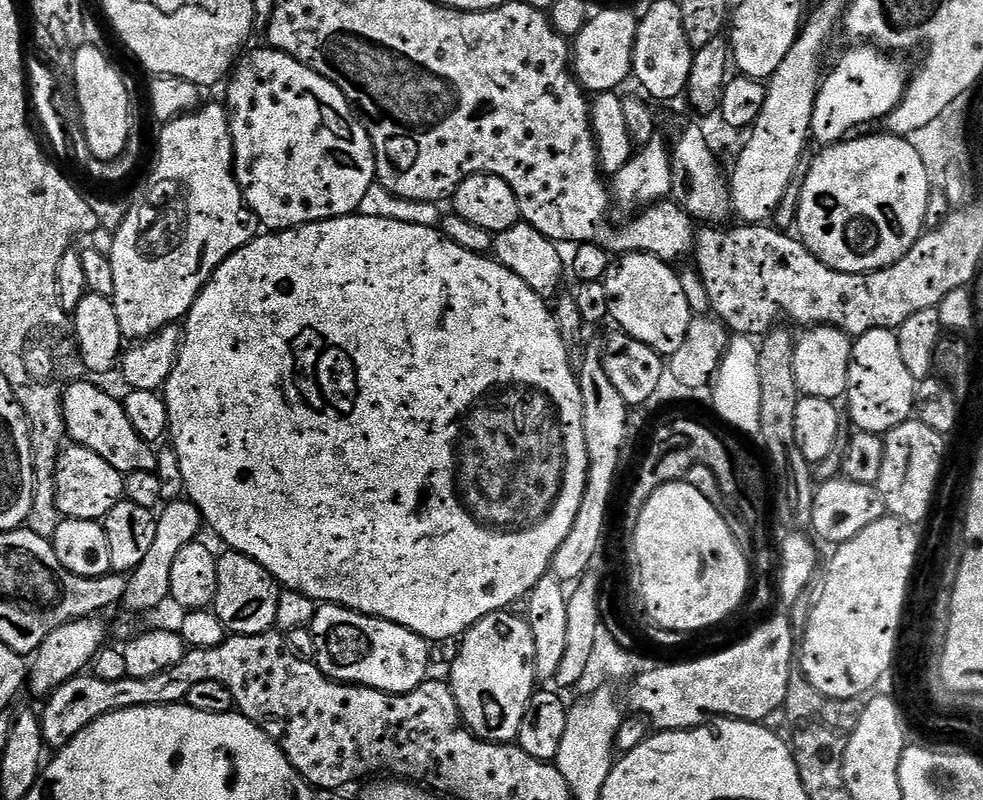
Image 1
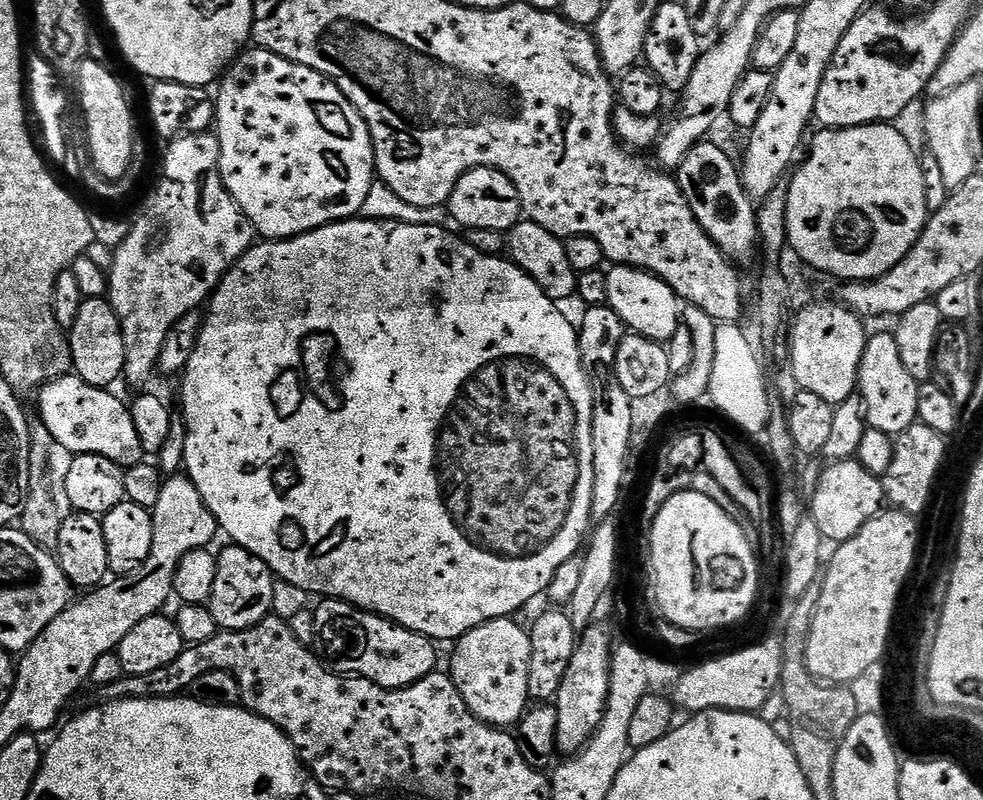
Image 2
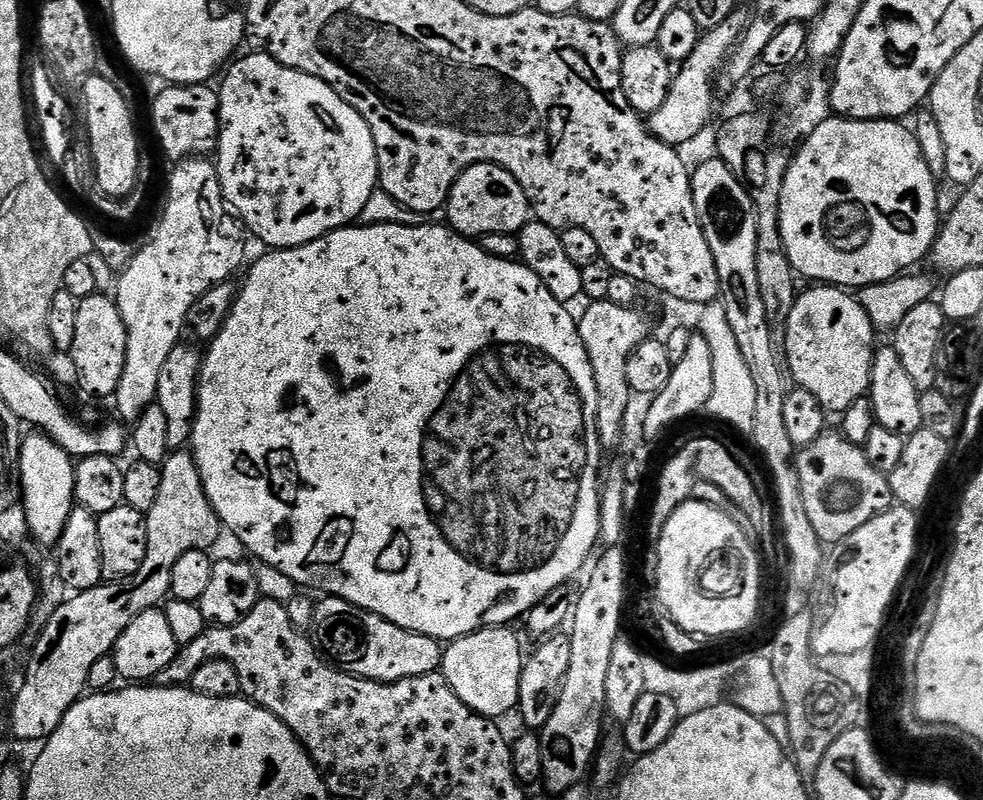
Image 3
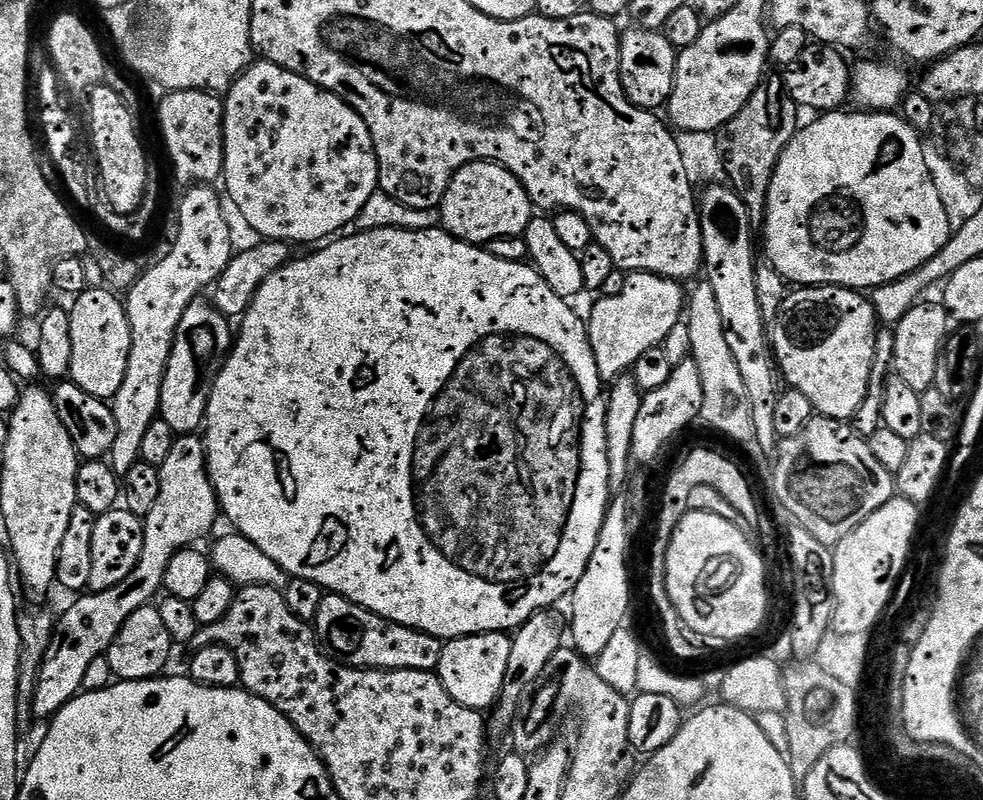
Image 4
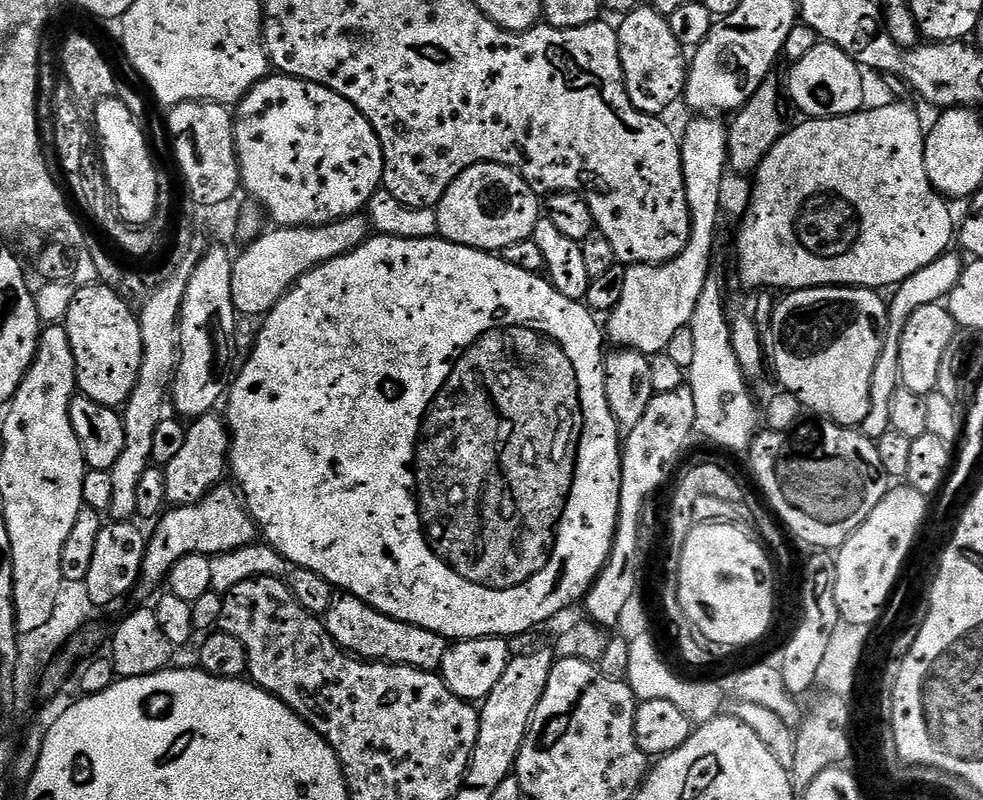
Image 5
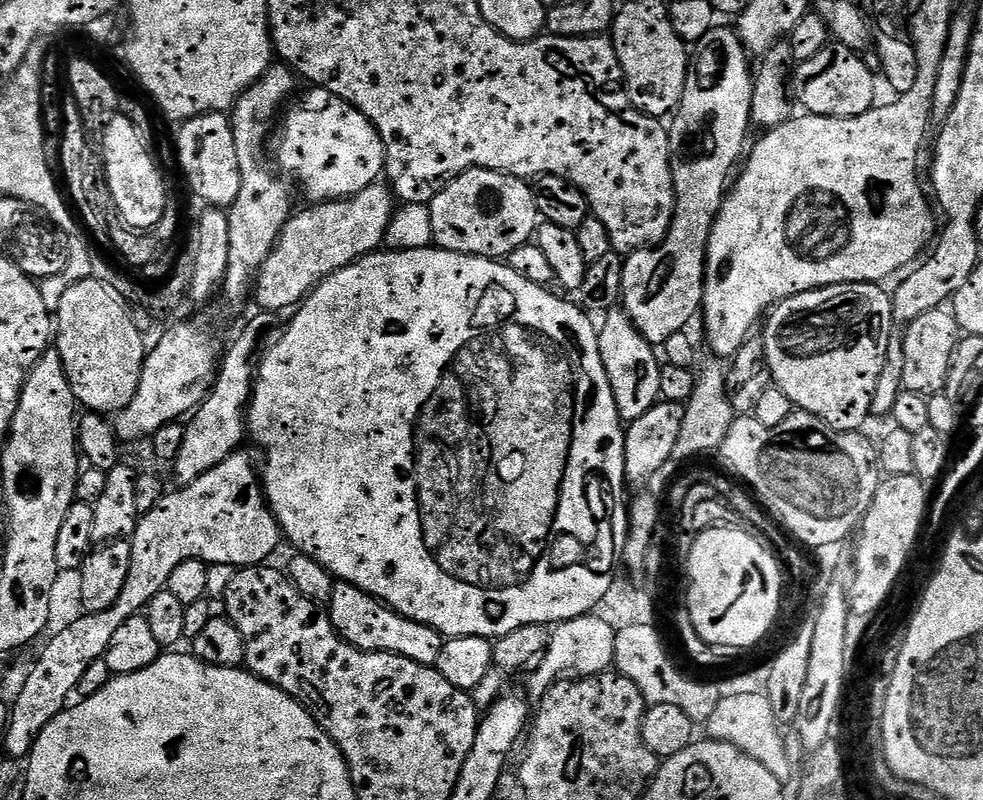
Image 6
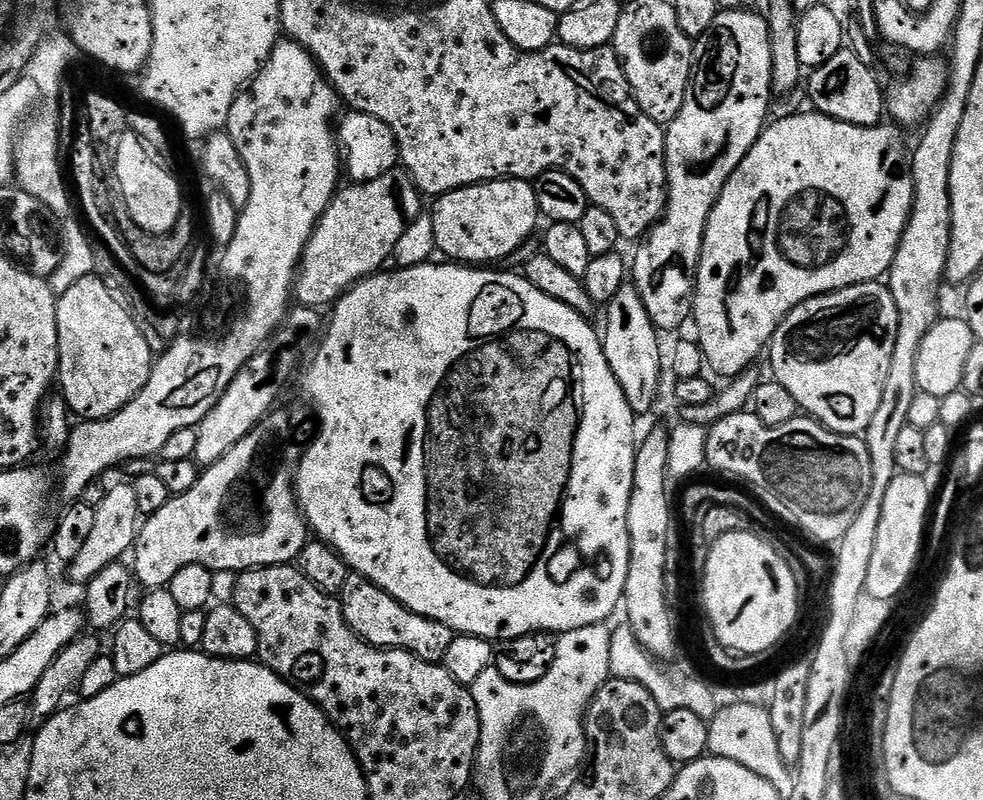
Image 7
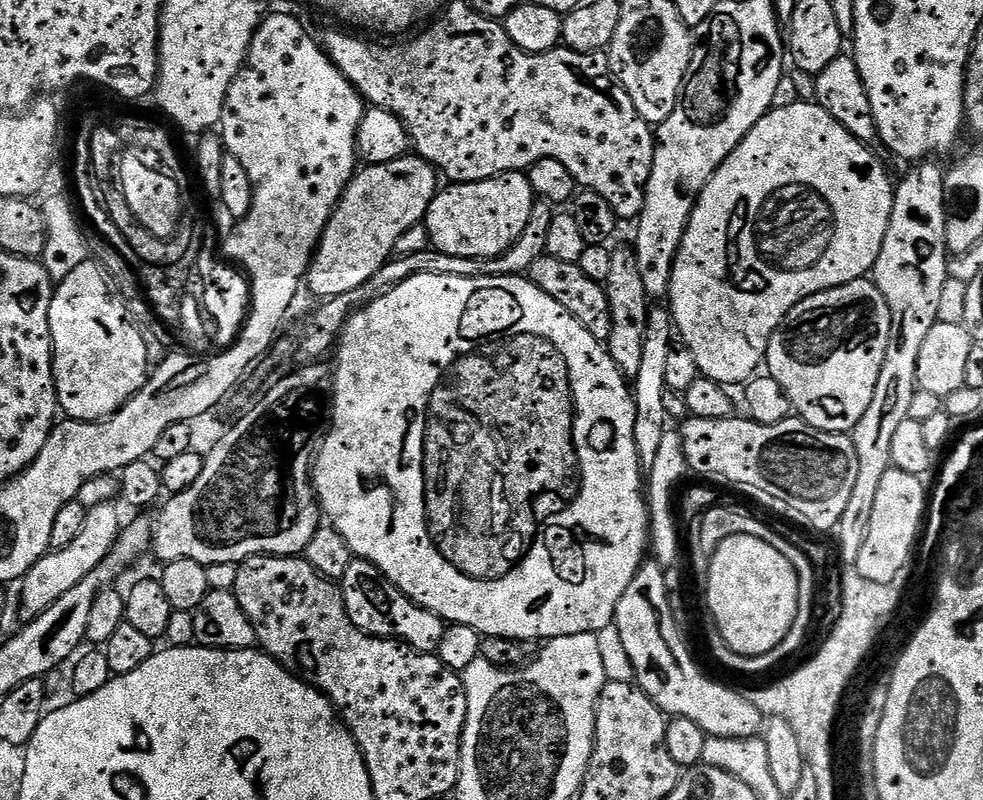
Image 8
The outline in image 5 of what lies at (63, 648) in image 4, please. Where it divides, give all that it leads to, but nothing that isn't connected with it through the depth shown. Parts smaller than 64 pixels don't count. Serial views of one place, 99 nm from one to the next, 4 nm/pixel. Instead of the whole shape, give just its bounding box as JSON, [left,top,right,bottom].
[163,414,230,504]

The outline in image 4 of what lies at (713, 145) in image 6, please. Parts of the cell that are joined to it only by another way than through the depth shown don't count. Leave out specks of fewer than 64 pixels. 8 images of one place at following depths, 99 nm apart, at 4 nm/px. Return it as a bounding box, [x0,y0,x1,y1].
[587,272,686,382]

